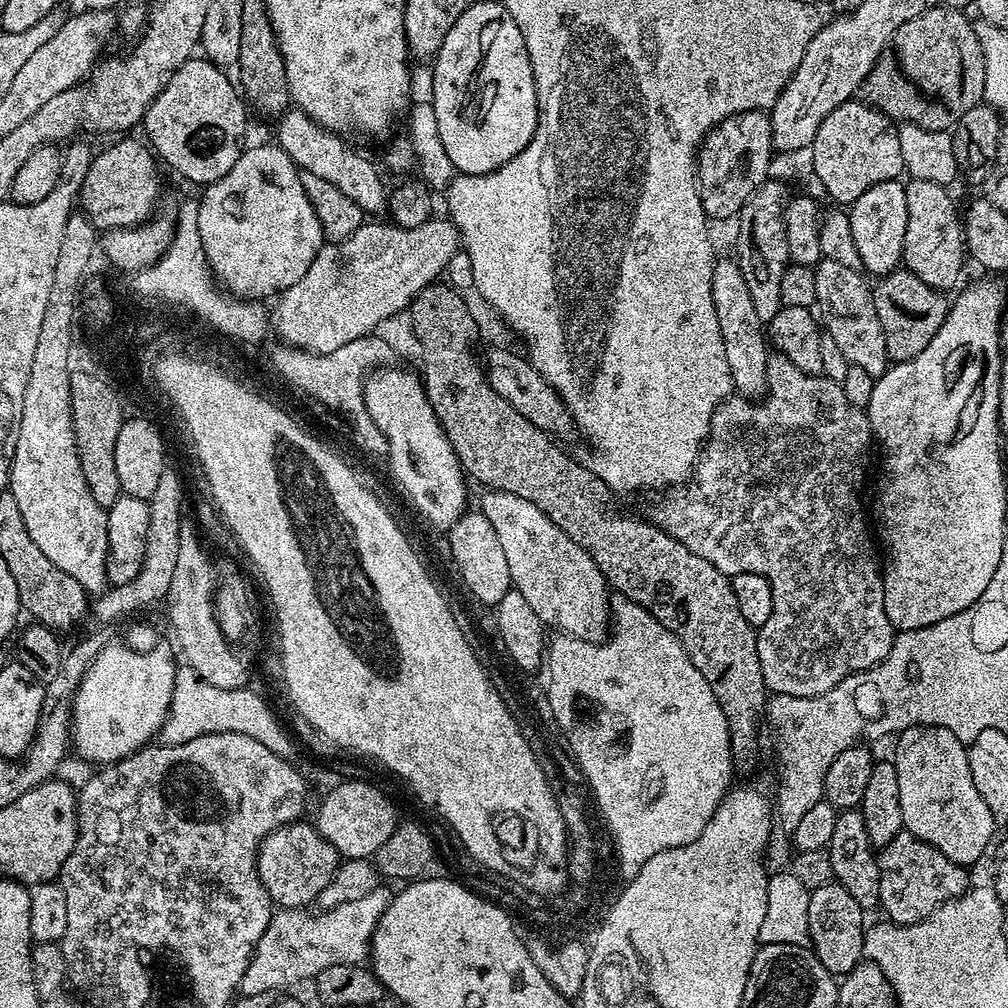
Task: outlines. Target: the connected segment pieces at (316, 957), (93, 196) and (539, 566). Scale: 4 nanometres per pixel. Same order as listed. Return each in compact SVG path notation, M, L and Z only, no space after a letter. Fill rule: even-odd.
M378 886L366 898L358 898L358 902L342 902L342 906L337 908L329 908L321 911L321 916L315 916L312 910L305 910L303 908L285 908L277 911L272 917L272 921L266 926L266 930L262 934L262 938L257 942L256 949L252 951L252 961L248 964L246 974L242 974L242 982L238 989L239 995L246 994L262 994L263 992L276 992L280 988L288 988L291 984L300 984L303 980L311 981L318 974L322 974L322 970L326 970L326 966L338 966L339 964L364 964L369 959L370 949L372 947L372 935L378 926L378 922L382 918L382 914L388 909L388 902L390 899L390 892L384 889L384 886Z
M120 138L117 144L112 144L104 153L93 155L92 161L90 162L90 170L86 174L86 178L82 182L80 187L80 194L78 197L78 208L79 211L84 213L88 217L90 223L97 230L111 230L114 228L135 228L151 219L153 219L154 213L152 212L156 208L156 199L160 196L160 168L161 165L158 163L157 157L154 155L153 149L149 147L143 139L140 140L124 140L128 138Z
M491 490L483 493L478 504L478 511L486 514L490 518L490 526L494 526L494 534L498 534L498 543L506 553L506 562L510 566L510 578L512 587L526 602L530 602L530 607L534 609L534 614L549 629L557 628L557 633L565 636L572 636L576 640L589 640L592 644L601 643L610 632L610 585L604 579L603 574L598 570L594 558L574 542L534 502L526 502L526 498L518 498L514 494L505 492L493 492Z

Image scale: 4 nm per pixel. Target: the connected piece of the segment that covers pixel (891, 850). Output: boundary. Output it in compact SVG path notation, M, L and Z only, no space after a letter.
M907 830L899 832L889 844L878 852L880 866L879 907L894 924L916 924L926 919L942 904L963 896L970 887L970 881L963 867L955 859L938 851L933 844L927 844Z

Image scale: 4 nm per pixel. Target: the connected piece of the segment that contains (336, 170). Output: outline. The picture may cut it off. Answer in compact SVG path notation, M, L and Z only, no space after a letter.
M299 110L285 111L279 117L278 123L280 125L276 128L275 143L279 144L282 150L286 150L286 154L290 154L301 172L315 174L325 182L338 186L338 190L342 190L346 198L358 202L360 209L369 217L380 218L387 213L389 193L386 188L384 192L384 184L380 181L381 169L376 169L362 153L350 148L341 135L329 132L321 124L315 124L306 113Z

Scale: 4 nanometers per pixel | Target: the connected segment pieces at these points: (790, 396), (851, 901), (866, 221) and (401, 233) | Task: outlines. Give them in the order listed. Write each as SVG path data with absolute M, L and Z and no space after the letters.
M779 354L769 355L768 358L768 387L766 393L766 401L768 404L762 405L762 402L753 402L748 398L732 398L717 408L715 415L712 418L712 433L710 439L705 443L700 459L697 460L694 471L691 473L690 479L686 486L681 487L660 509L656 512L654 517L655 523L663 528L665 532L678 542L682 542L690 550L694 550L694 554L698 554L698 558L706 558L706 562L710 562L710 566L714 566L718 570L722 570L722 574L726 574L729 578L737 576L738 574L762 574L770 582L770 586L774 590L774 598L776 605L774 606L774 614L772 615L772 624L788 624L792 620L792 636L775 636L774 633L768 632L772 630L764 630L756 637L758 642L758 650L760 651L760 661L762 662L762 674L764 675L764 685L767 686L769 693L778 694L777 697L783 698L785 696L797 696L798 698L814 698L815 696L824 696L830 690L834 690L836 686L841 684L846 678L857 676L859 672L865 672L868 668L873 668L876 664L880 664L883 660L888 659L890 650L892 649L892 641L894 639L894 629L890 618L886 618L886 594L884 593L884 573L882 571L882 556L876 553L878 549L877 541L868 533L868 516L864 513L864 483L868 480L868 455L871 454L872 448L874 452L874 437L872 434L872 424L868 421L867 411L863 408L856 408L847 400L844 393L843 383L830 380L823 374L813 374L811 372L803 372L798 370L798 366L794 366L794 362L790 362L785 356Z
M839 882L811 889L808 936L810 947L822 962L822 966L826 966L826 970L830 970L832 975L837 978L847 976L848 973L856 969L857 964L861 963L864 956L864 933L866 931L864 916L866 916L866 909L856 901L854 894L850 894L850 890L846 890Z
M899 179L878 182L878 186L870 186L862 198L858 198L847 209L850 222L850 234L854 234L854 244L858 246L858 256L862 258L863 271L873 272L873 277L883 278L889 272L901 267L904 259L904 243L906 242L906 190Z
M433 218L417 228L397 228L391 222L380 223L384 222L365 222L350 234L350 238L337 244L325 243L310 264L310 270L306 270L294 286L280 293L275 301L276 309L270 312L270 328L284 339L281 341L287 347L321 356L330 354L330 350L338 350L338 346L346 346L346 342L375 333L383 320L398 315L403 308L405 311L425 286L439 281L444 267L456 256L458 233L451 219Z

